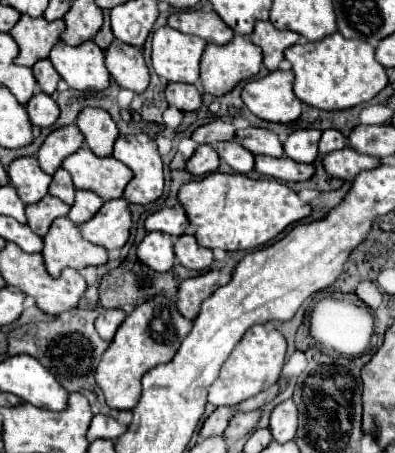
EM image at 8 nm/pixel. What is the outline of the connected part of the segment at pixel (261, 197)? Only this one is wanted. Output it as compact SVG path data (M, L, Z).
M210 173L204 179L190 181L182 185L180 189L180 203L188 213L190 225L196 227L196 239L204 247L220 247L224 251L250 251L256 247L266 245L274 237L278 237L288 225L302 221L312 213L310 203L302 201L296 191L292 191L288 185L278 183L276 179L250 179L240 173Z

